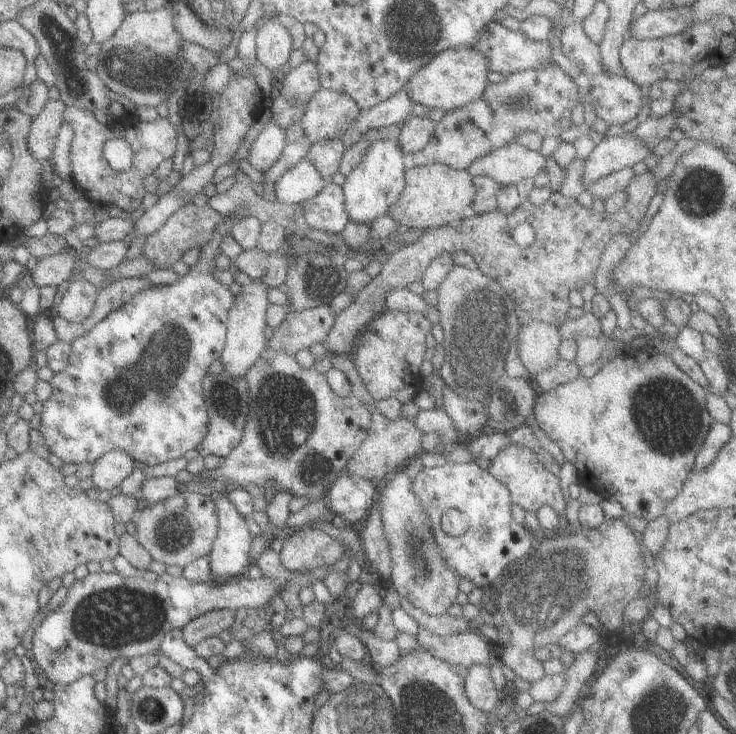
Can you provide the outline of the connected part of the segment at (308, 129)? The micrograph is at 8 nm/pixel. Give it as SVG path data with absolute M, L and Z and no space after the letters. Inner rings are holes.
M319 87L304 106L304 111L298 124L303 129L309 144L323 139L339 139L351 122L357 118L359 112L360 110L355 102L353 102L353 99L349 98L346 94Z

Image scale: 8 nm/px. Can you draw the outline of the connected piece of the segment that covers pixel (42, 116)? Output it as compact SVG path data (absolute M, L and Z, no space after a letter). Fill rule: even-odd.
M48 99L39 114L32 118L26 145L29 154L35 160L50 160L57 132L64 122L63 108L65 108L64 102L59 99Z

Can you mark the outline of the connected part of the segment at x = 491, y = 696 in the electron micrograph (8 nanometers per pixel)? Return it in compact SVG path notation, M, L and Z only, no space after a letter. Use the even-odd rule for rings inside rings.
M473 664L468 667L463 681L467 700L473 708L489 713L499 702L499 692L491 682L491 665Z

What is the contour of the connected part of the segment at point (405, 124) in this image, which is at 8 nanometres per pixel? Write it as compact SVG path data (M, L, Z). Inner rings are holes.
M407 115L405 120L393 130L397 139L397 146L399 146L403 156L419 152L432 137L432 129L435 124L436 122L432 121L429 117Z

